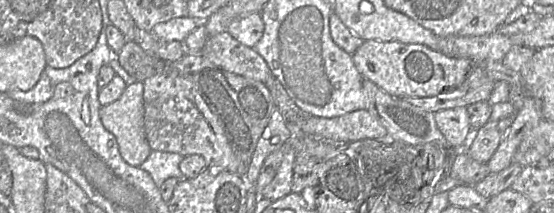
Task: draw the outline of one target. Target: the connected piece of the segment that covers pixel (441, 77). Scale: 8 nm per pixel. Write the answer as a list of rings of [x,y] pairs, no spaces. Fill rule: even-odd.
[[[366,40],[352,54],[353,63],[364,79],[394,97],[431,97],[458,87],[474,62],[451,57],[422,44]]]

